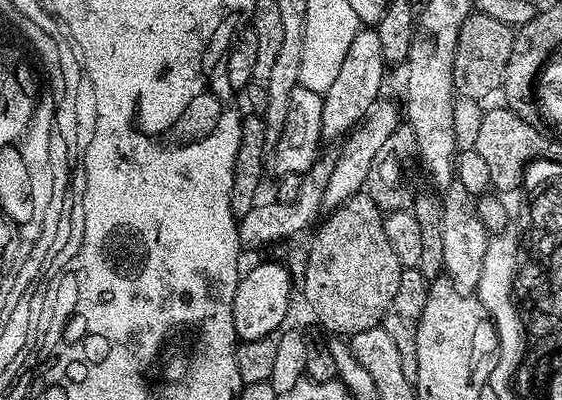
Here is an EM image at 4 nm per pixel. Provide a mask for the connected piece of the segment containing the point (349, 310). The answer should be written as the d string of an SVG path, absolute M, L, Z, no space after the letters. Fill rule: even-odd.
M361 191L337 209L329 210L326 222L313 230L302 293L315 319L334 335L379 328L392 295L396 295L396 287L400 287L403 267L400 259L396 259L396 251L392 251L392 243L388 243L388 235L384 235L383 216L370 196Z

